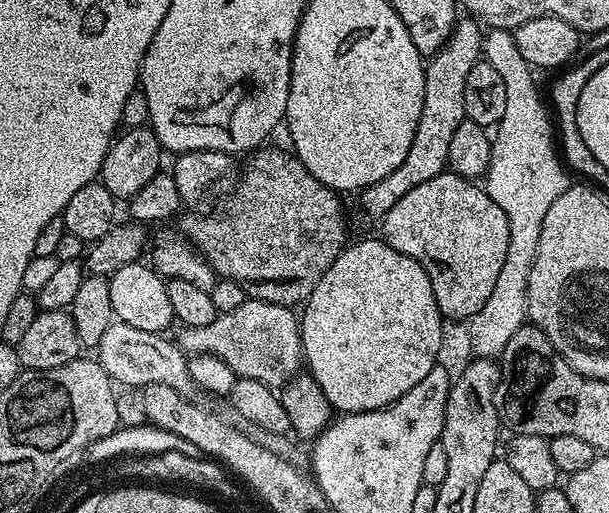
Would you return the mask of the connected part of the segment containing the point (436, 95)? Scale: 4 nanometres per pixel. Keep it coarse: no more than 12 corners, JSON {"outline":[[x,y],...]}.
{"outline":[[455,21],[425,63],[424,108],[404,164],[361,191],[375,220],[450,160],[483,27]]}

